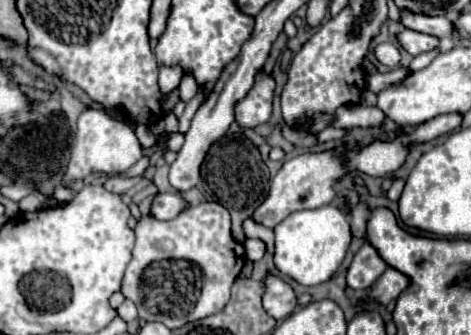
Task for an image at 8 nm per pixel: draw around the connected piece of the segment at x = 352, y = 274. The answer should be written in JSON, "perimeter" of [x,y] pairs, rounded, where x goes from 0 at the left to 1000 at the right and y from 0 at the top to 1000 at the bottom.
{"perimeter":[[[769,731],[739,797],[735,851],[743,863],[781,863],[807,827],[807,815],[815,815],[815,803],[820,791],[815,779],[807,779],[798,743]]]}

